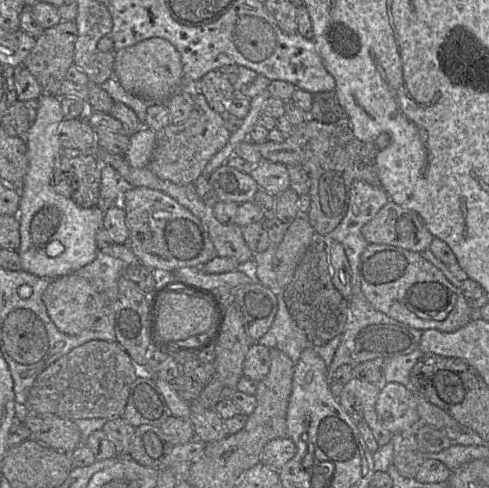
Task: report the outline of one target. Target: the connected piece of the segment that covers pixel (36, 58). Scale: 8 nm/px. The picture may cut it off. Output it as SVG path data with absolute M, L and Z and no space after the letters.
M60 21L57 25L44 29L36 38L36 44L24 60L24 66L39 82L43 93L59 96L62 83L70 66L74 64L74 48L77 27L74 21Z

